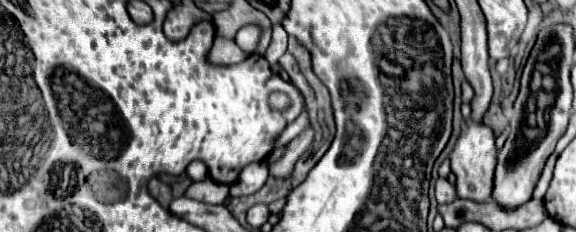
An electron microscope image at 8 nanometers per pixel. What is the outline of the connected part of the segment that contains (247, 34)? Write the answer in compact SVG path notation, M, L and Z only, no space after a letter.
M245 24L243 28L239 28L235 42L245 54L253 54L259 44L259 38L261 38L261 26L259 24Z

